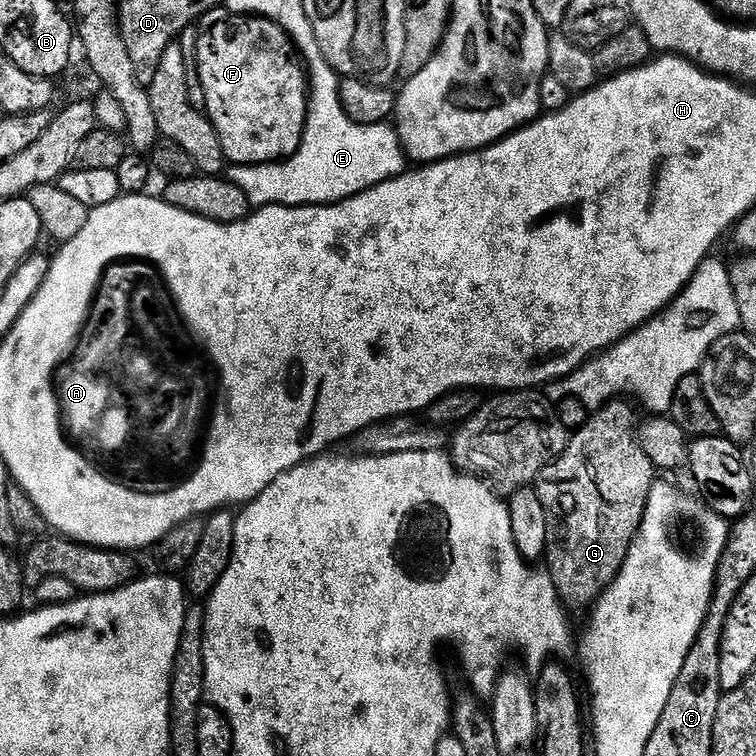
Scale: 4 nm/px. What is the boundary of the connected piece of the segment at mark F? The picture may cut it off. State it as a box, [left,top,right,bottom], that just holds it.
[196,6,310,165]

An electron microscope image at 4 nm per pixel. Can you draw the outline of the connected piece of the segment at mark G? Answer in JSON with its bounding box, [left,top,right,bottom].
[534,398,658,610]

